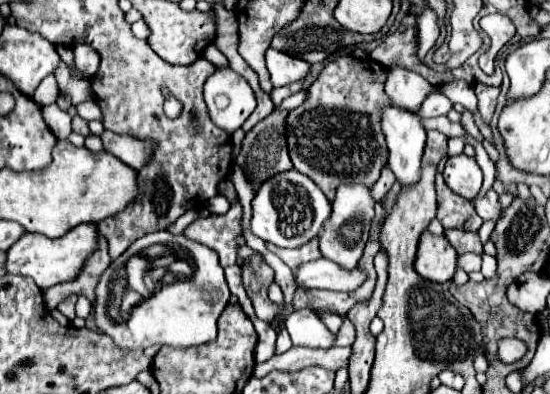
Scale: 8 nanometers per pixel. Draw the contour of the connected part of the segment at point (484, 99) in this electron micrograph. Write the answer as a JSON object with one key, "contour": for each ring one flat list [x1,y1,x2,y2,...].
{"contour":[[474,84,474,92,478,96,478,112,484,120,484,124,490,124,500,88,492,88,492,86,486,86,486,84]]}

